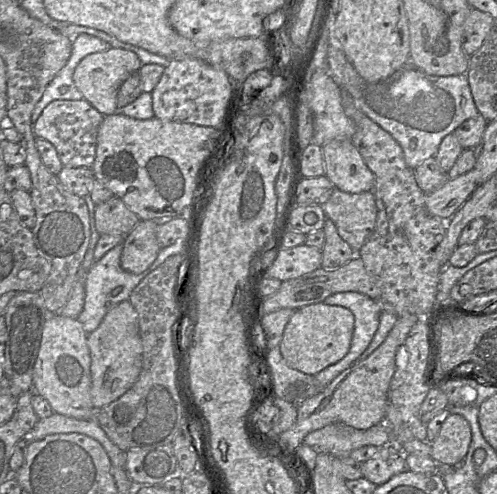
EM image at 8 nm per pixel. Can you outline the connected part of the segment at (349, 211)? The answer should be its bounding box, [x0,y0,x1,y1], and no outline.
[321,188,377,250]

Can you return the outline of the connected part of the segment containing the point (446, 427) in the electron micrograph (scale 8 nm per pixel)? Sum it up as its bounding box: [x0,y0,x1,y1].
[431,413,471,466]

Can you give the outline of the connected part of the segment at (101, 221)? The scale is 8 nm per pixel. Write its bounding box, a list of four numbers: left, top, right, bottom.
[95,197,139,235]

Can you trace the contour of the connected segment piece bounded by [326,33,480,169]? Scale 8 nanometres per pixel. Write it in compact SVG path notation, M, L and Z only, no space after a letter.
M329 33L327 75L354 100L356 107L387 131L401 146L406 164L415 169L425 159L435 156L440 142L463 121L479 115L466 74L429 75L409 63L388 80L369 83L348 60L342 44Z

